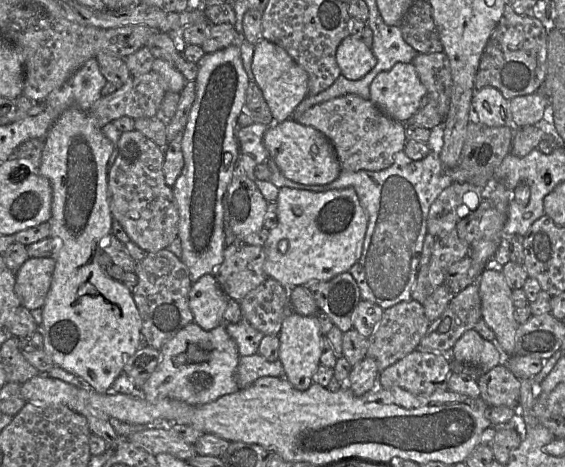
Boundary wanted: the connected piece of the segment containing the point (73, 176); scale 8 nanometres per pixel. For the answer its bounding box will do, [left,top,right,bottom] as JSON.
[39,107,142,393]

